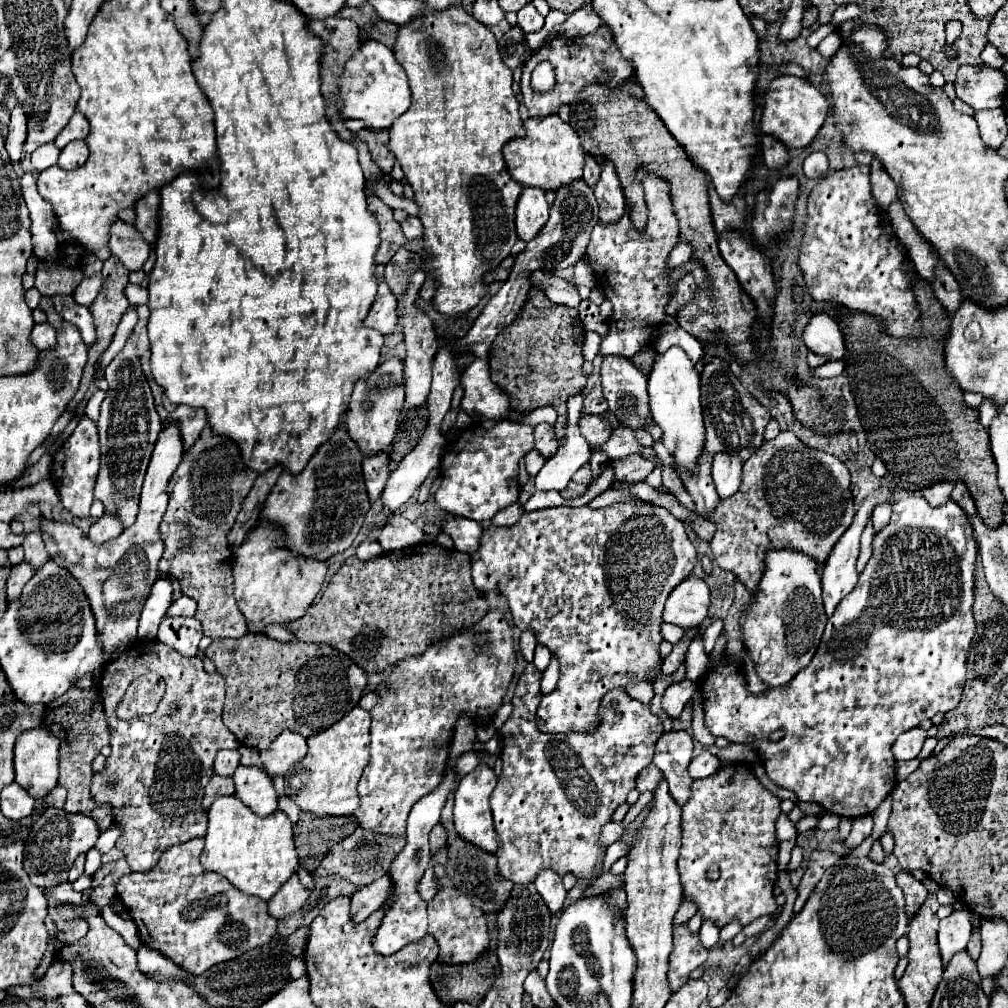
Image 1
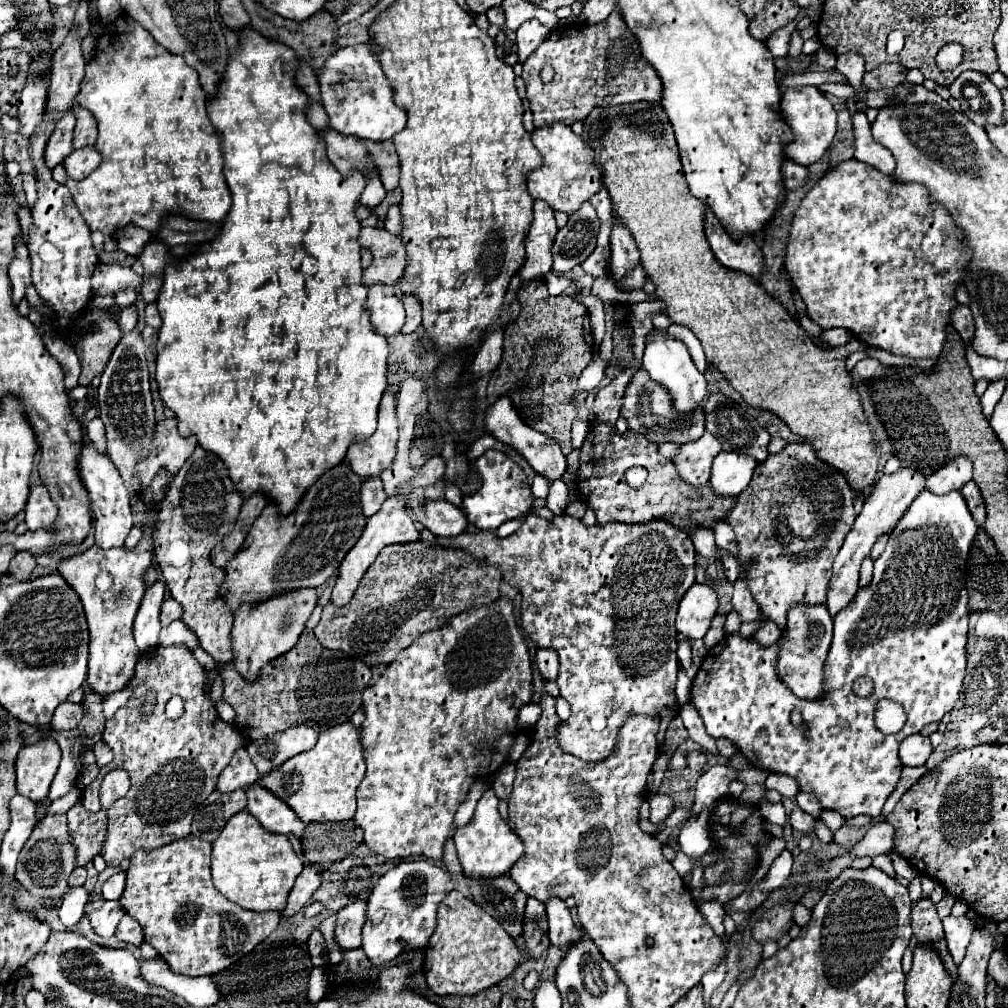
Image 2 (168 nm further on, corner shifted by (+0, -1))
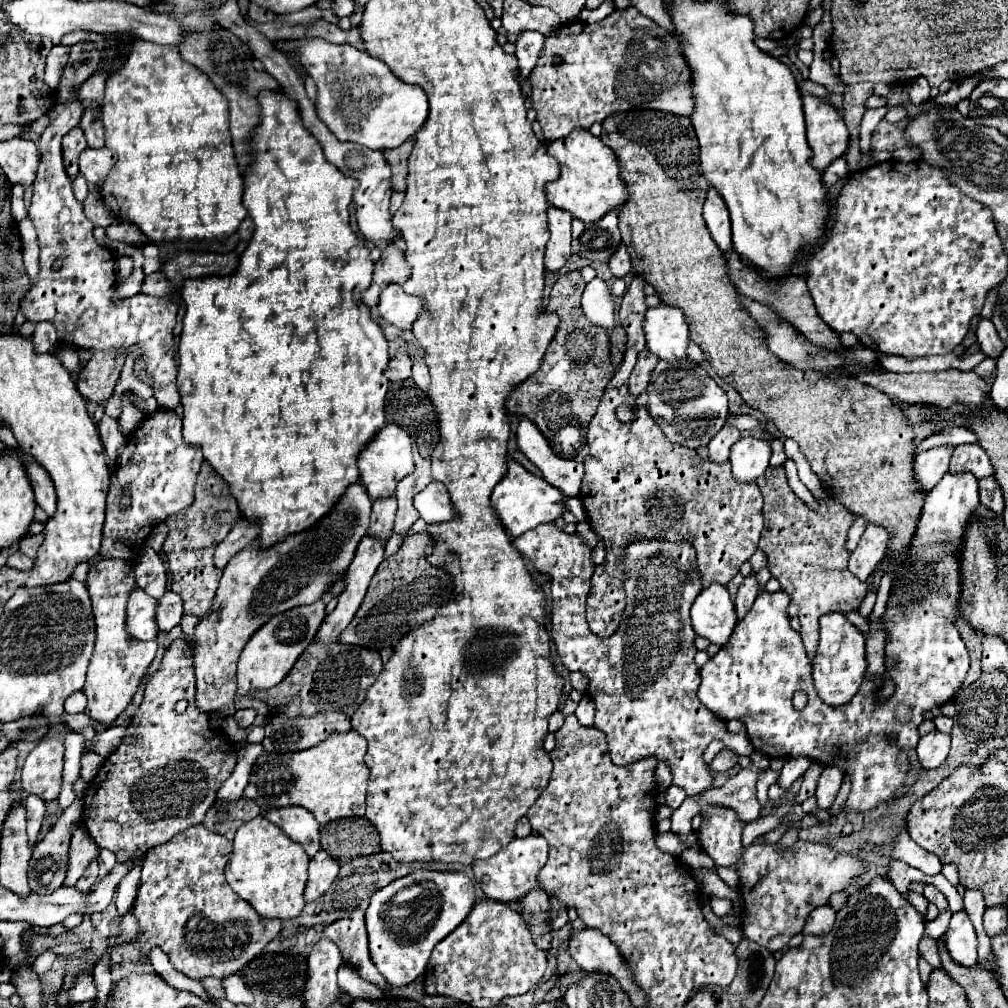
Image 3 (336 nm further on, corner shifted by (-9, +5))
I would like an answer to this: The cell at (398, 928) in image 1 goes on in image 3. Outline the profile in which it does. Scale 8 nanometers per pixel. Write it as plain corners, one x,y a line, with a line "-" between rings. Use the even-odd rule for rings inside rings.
416,871
392,881
376,891
366,909
368,949
374,965
392,987
412,983
428,965
432,949
452,933
476,903
476,889
466,873
-
410,891
410,899
392,899
396,893

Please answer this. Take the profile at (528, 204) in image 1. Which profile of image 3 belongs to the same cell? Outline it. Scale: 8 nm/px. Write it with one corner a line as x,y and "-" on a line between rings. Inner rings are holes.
550,207
548,209
548,225
550,225
550,241
546,243
544,263
548,271
558,271
572,257
572,215

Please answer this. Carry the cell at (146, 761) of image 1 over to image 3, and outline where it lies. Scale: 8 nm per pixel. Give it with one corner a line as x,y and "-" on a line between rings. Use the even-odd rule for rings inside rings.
176,639
166,651
158,671
146,683
144,699
126,727
126,737
122,745
104,759
104,767
92,779
84,795
84,825
100,849
108,849
116,859
128,861
136,853
144,853
148,847
162,845
174,835
186,831
192,825
204,821
204,815
216,801
220,785
232,775
236,767
236,749
224,733
216,733
210,727
208,717
194,705
196,679
192,669
190,647
184,639
-
180,699
188,701
184,713
176,713
176,703

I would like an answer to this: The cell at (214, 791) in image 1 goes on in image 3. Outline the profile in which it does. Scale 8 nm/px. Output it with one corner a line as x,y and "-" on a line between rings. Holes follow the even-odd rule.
238,799
234,803
224,803
224,805
212,805
210,811
206,813
204,827
224,835
226,839
234,839
236,829
254,817
260,815
260,807
250,801
250,799

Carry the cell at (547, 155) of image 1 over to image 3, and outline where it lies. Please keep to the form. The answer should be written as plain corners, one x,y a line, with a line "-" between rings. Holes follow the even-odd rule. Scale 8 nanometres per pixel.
576,129
572,135
552,141
548,145
548,153
558,159
562,167
562,175
558,181
546,187
548,201
552,207
568,211
572,217
580,219
584,225
594,225
604,217
604,213
618,209
628,201
626,185
620,179
620,165
608,145
604,145
598,137
592,137
590,131

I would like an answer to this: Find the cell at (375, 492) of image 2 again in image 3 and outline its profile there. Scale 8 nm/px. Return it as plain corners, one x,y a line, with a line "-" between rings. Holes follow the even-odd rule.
396,497
388,499
378,499
372,505
372,515
370,515
370,527
368,527
368,537
378,537
380,541
388,541
392,535
392,525
394,525
394,515
396,515

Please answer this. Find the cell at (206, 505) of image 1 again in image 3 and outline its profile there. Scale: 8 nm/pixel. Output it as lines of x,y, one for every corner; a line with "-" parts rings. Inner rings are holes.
204,463
196,481
194,503
188,509
172,513
166,519
170,533
164,543
164,555
168,559
168,571
172,575
170,589
182,597
186,613
192,613
196,617
204,617
210,613
212,599
222,577
222,571
214,565
212,555
216,545
230,533
238,519
240,511
236,507
234,497
230,497
228,485
222,481
220,475
214,473
208,463

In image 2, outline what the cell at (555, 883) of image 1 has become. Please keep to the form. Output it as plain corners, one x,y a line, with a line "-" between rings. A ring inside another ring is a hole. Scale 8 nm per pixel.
549,899
545,903
547,917
549,917
549,939
553,945
567,949
571,943
575,943
581,935
581,929
575,929
571,921
569,907
563,899

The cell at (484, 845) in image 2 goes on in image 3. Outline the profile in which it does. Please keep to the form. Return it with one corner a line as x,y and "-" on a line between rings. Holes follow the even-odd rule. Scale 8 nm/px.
530,835
526,839
516,837
516,841
510,841
494,857
490,857
486,861
476,861
474,875
482,877
480,887
488,899
492,899
492,901
496,899
500,903
514,903
518,899
524,899
526,893
540,887
538,873
546,865
546,857
548,857
548,845
546,845
544,837
540,837
540,835
538,837

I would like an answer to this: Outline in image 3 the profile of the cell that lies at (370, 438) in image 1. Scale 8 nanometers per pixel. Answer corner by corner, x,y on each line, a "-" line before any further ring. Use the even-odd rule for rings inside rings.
394,423
384,425
378,435
362,449
360,457
358,457
358,467
360,467
360,483
366,485
368,495
372,497
372,501
376,499
386,499
390,495
394,495
396,485
400,479
404,479
406,475
414,473
414,457
412,457
412,443
410,437
404,429
400,429

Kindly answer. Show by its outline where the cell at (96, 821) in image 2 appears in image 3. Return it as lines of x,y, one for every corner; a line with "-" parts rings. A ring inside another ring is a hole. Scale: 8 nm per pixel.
78,827
78,831
72,835
70,853
68,853
68,873
64,879
64,887
74,887
76,881
82,877
84,869
92,859
100,855
98,845
92,841
90,833
84,831
84,827

